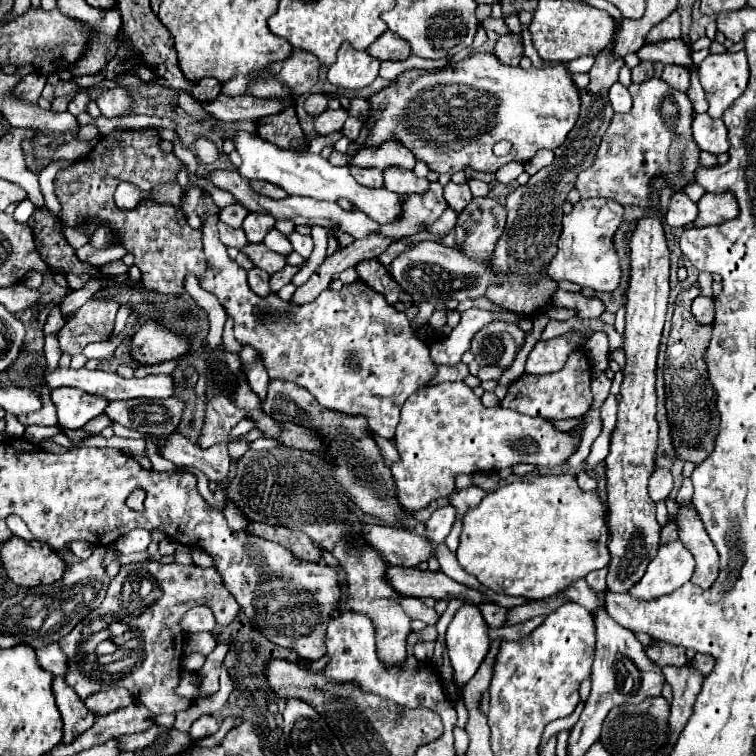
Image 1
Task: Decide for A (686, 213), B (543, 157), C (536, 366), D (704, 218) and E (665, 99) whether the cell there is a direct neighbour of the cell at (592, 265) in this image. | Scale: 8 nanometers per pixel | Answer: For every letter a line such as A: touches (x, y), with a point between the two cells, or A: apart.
A: apart
B: apart
C: apart
D: apart
E: touches (602, 197)

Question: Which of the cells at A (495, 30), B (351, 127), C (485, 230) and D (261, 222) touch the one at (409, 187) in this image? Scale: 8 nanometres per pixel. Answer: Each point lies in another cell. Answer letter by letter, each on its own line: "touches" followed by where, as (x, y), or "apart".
A: apart
B: apart
C: apart
D: apart

